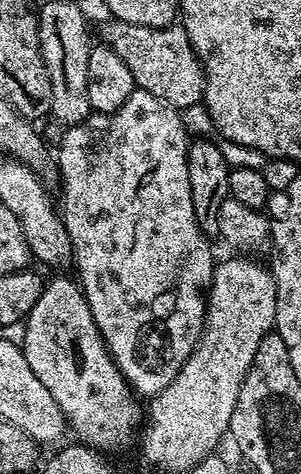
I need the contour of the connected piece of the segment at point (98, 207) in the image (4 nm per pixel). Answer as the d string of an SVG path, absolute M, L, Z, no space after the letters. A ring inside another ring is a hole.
M137 89L126 97L126 105L109 115L85 115L73 127L64 131L60 139L60 152L55 152L54 163L60 167L60 181L64 185L64 207L62 218L66 225L66 233L72 242L72 258L74 260L75 274L78 276L80 290L83 291L86 301L90 305L90 313L94 317L100 336L108 346L112 360L124 375L124 380L130 384L133 392L140 397L151 397L162 393L174 377L186 365L190 353L196 348L197 341L204 331L204 309L206 306L206 292L212 284L212 247L209 236L198 225L194 217L194 201L190 197L190 173L188 172L188 145L190 136L184 126L181 112L175 107L158 101L150 93Z

